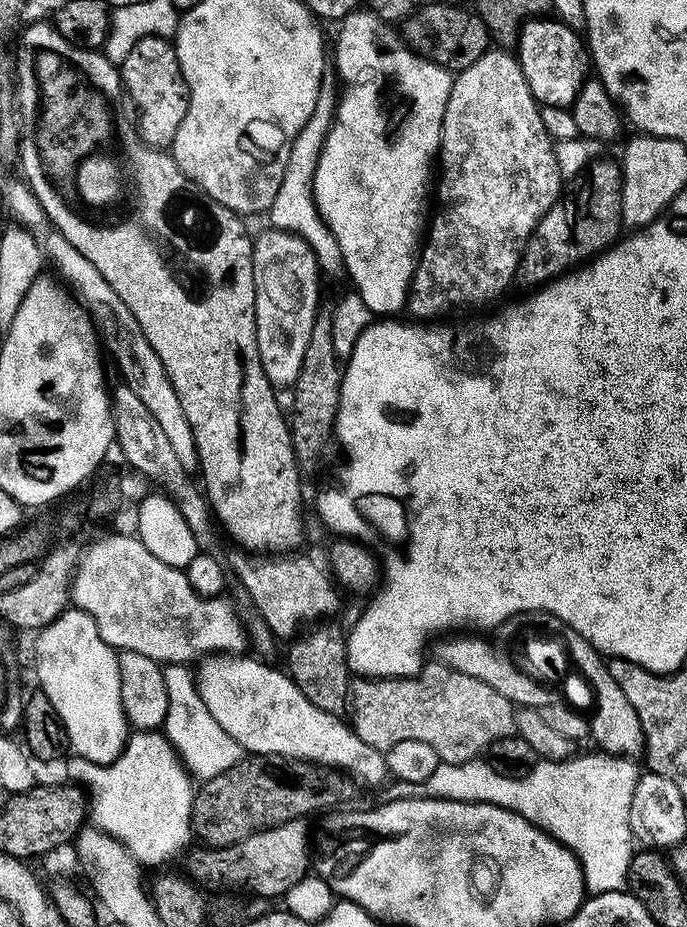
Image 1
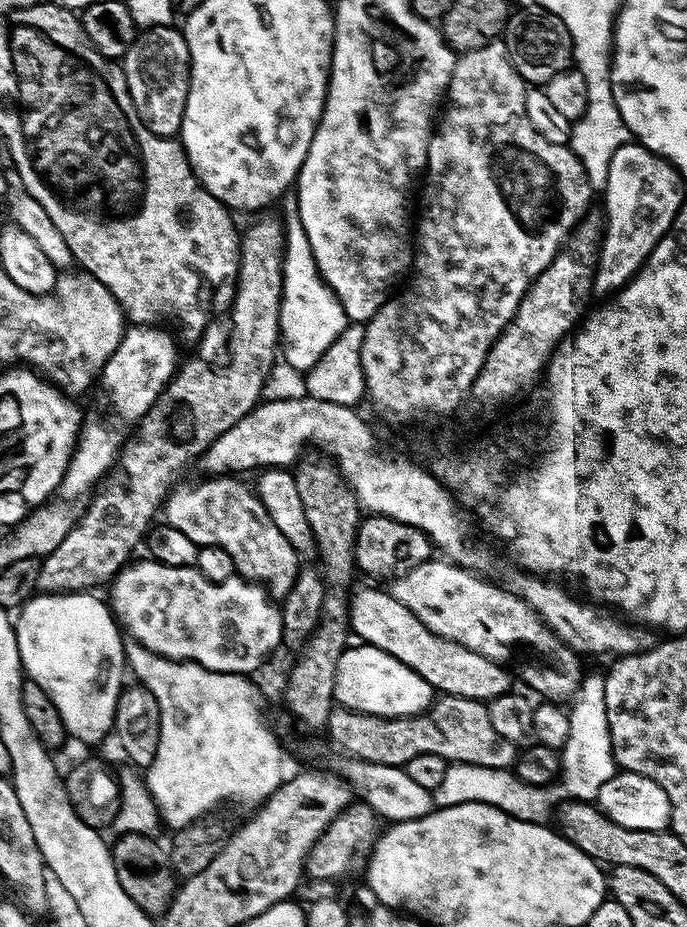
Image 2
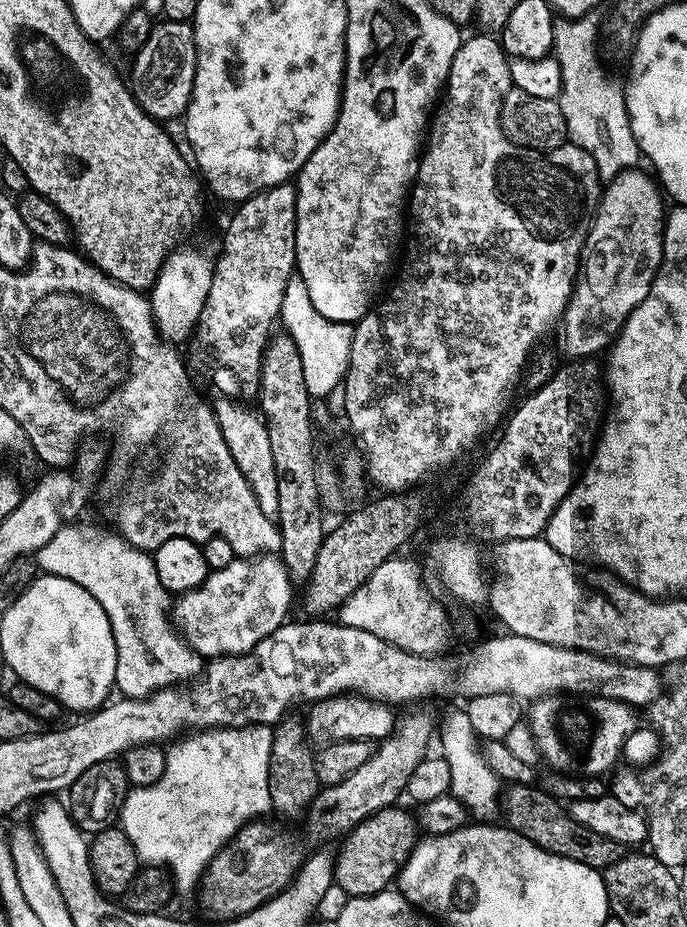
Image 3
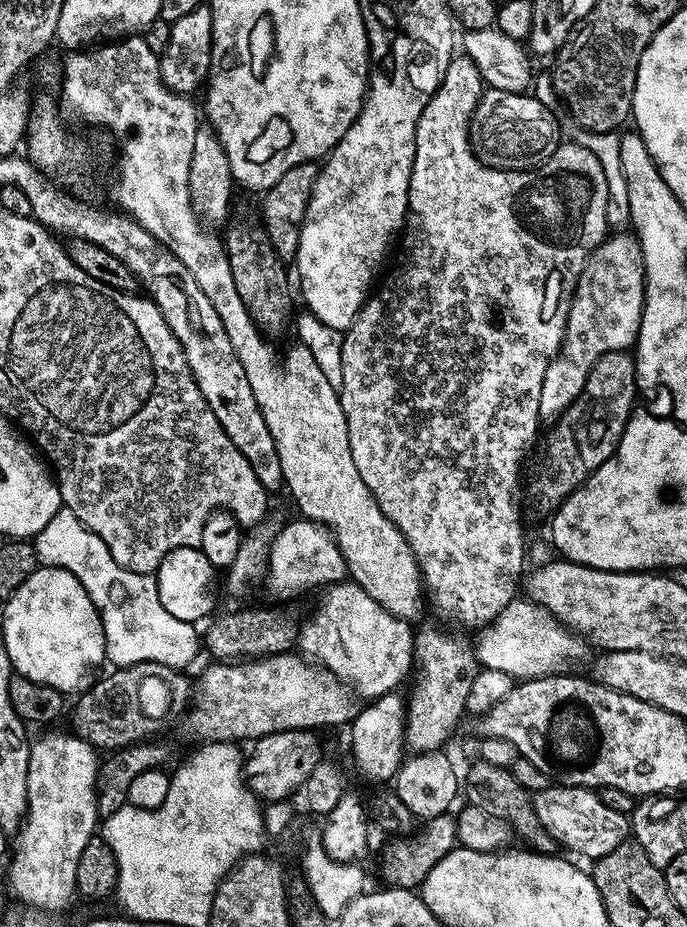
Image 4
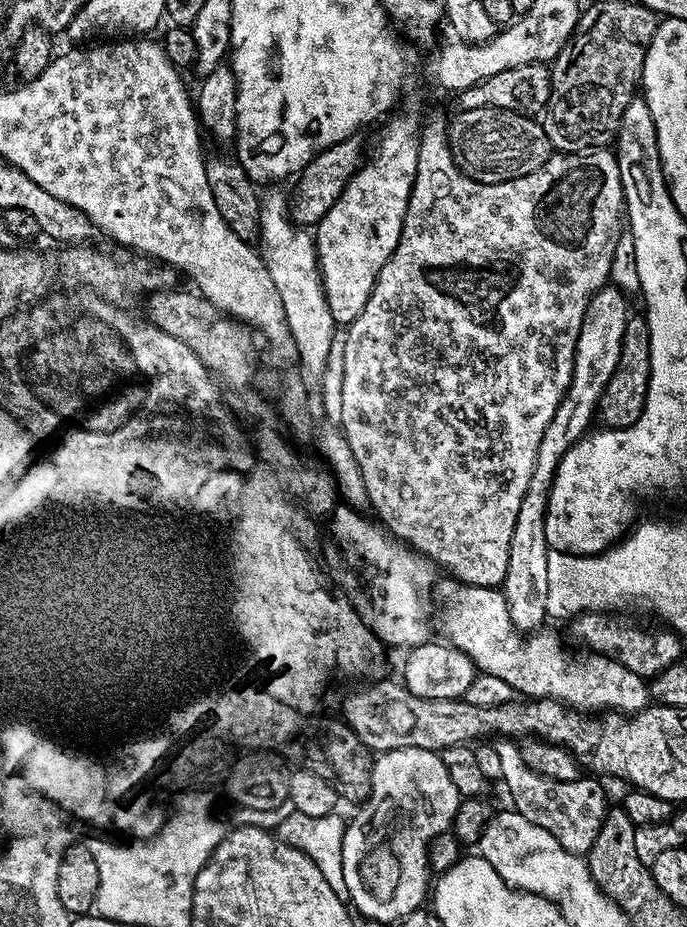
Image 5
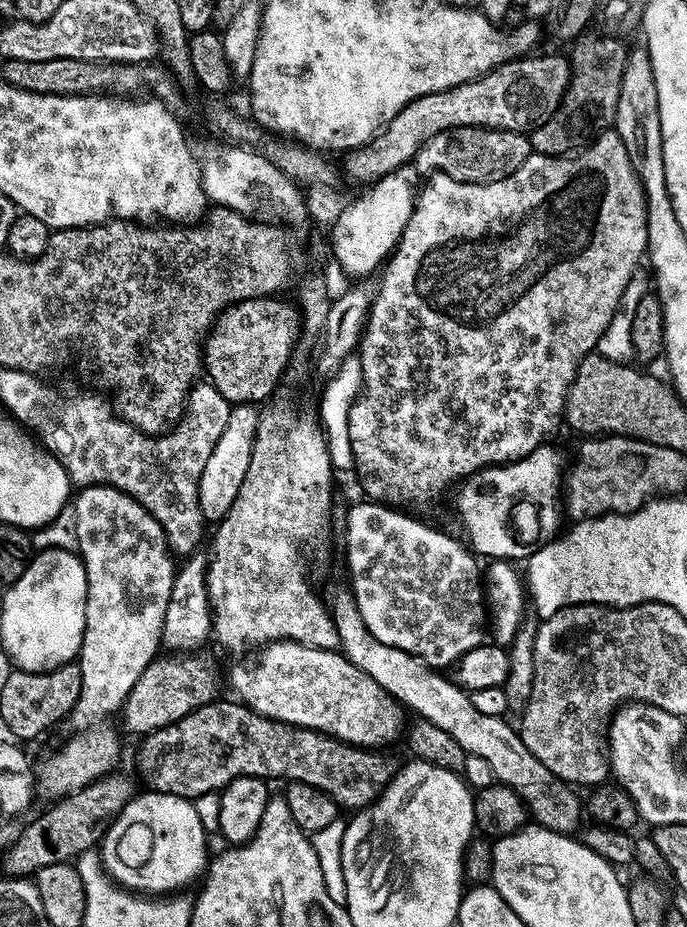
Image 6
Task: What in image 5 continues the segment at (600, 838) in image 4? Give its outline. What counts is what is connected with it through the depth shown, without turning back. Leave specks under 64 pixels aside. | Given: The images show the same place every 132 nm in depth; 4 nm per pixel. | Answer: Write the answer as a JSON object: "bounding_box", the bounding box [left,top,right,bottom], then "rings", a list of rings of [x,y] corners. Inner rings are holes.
{"bounding_box":[495,738,606,854],"rings":[[[500,738],[495,741],[498,758],[502,761],[502,784],[508,787],[512,795],[511,807],[521,812],[534,826],[542,826],[554,838],[562,842],[566,850],[577,854],[586,854],[590,846],[594,846],[594,838],[598,838],[598,830],[604,821],[606,803],[604,804],[604,788],[596,778],[581,778],[562,782],[554,778],[546,778],[522,760],[520,744],[512,738]]]}

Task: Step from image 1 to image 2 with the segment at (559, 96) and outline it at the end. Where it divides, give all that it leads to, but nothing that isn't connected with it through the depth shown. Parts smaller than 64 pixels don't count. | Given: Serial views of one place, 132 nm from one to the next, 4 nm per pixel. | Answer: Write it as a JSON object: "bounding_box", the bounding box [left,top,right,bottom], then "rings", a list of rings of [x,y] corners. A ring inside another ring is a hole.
{"bounding_box":[502,6,573,86],"rings":[[[529,6],[521,12],[513,11],[508,17],[508,25],[504,27],[502,39],[510,62],[524,79],[525,85],[543,86],[550,78],[554,78],[554,74],[562,74],[573,67],[572,39],[566,26],[562,26],[558,17],[542,8]]]}

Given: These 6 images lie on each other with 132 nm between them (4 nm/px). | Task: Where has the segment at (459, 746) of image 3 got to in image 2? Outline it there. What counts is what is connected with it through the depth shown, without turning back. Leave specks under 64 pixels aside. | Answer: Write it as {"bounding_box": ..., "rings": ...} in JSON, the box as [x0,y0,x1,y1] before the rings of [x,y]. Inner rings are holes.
{"bounding_box":[431,671,618,824],"rings":[[[590,671],[587,673],[571,703],[568,721],[570,738],[566,738],[564,747],[559,749],[558,783],[553,782],[546,788],[539,788],[523,784],[516,777],[515,771],[507,768],[449,763],[446,778],[442,778],[442,783],[438,787],[431,789],[435,807],[445,808],[466,802],[482,802],[501,808],[514,818],[522,818],[535,824],[548,824],[553,819],[554,809],[561,803],[562,798],[595,801],[602,786],[606,786],[606,782],[610,782],[610,778],[614,778],[618,771],[610,742],[610,726],[604,701],[604,676],[601,673]]]}

